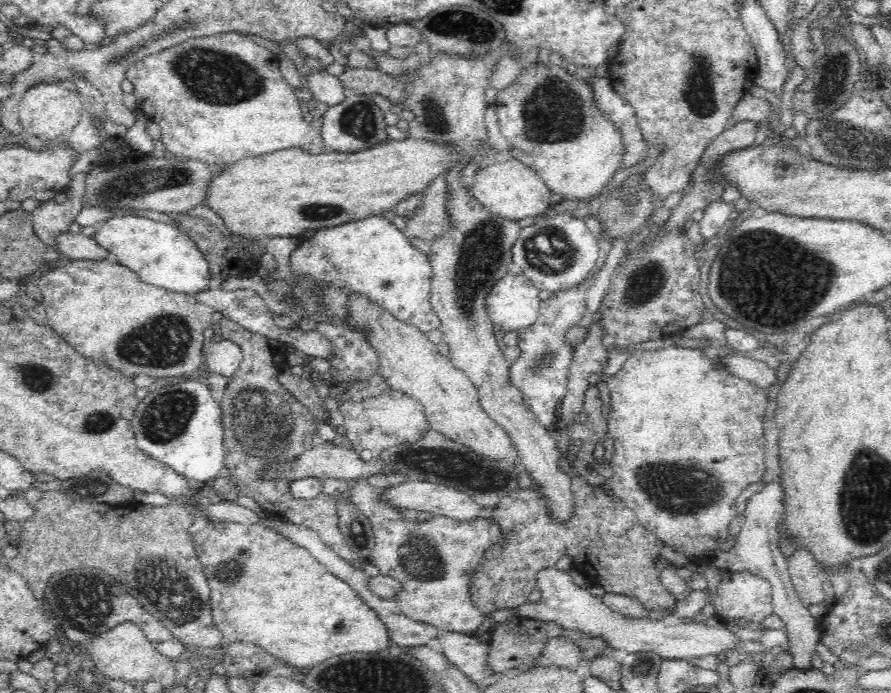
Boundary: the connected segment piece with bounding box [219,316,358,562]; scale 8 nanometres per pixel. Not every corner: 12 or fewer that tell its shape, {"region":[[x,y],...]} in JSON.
{"region":[[223,316],[243,351],[223,410],[234,496],[303,524],[351,562],[339,496],[291,493],[298,457],[321,443],[284,389],[265,335]]}

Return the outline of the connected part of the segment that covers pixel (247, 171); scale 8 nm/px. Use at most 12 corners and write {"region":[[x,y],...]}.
{"region":[[408,136],[278,150],[214,175],[203,204],[265,240],[393,210],[455,162]]}

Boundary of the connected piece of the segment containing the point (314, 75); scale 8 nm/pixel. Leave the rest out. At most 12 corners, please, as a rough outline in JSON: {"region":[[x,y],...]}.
{"region":[[309,70],[313,98],[329,107],[349,94],[339,77],[326,70]]}

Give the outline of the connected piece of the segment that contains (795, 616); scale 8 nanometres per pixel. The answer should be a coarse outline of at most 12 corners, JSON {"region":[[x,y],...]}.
{"region":[[773,481],[747,502],[733,549],[710,564],[770,583],[793,666],[811,668],[818,621],[780,549],[785,512]]}

